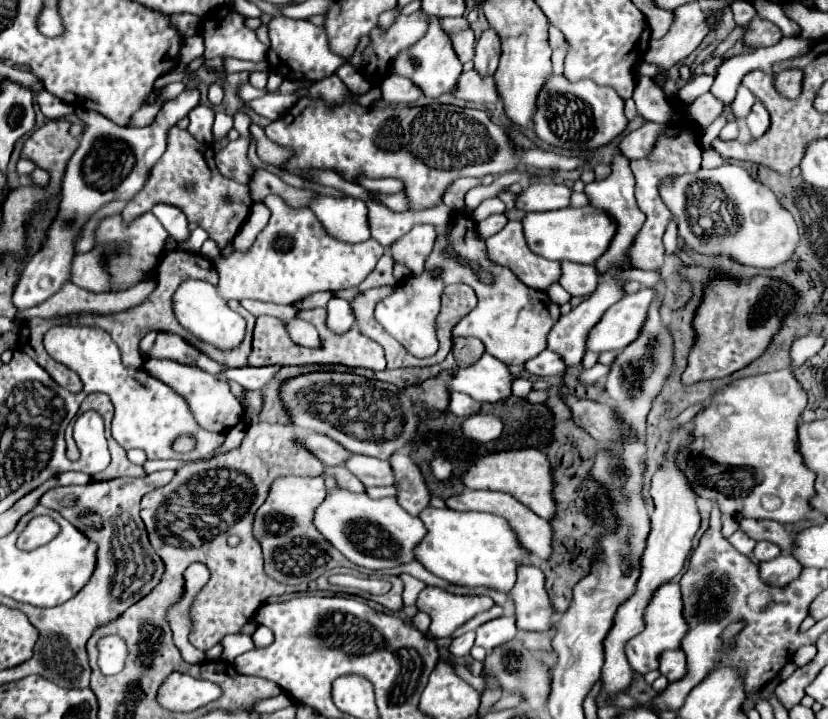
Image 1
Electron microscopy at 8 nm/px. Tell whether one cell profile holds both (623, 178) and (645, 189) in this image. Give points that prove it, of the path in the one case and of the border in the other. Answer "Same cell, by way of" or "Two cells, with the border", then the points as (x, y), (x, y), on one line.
Two cells, with the border (631, 161), (630, 168), (635, 176), (635, 197), (640, 210), (646, 215), (644, 227), (636, 236), (628, 252), (628, 262), (631, 268)

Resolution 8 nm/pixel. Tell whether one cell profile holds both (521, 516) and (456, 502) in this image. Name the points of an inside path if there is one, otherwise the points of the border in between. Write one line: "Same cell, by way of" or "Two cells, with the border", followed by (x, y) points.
Same cell, by way of (491, 500)

